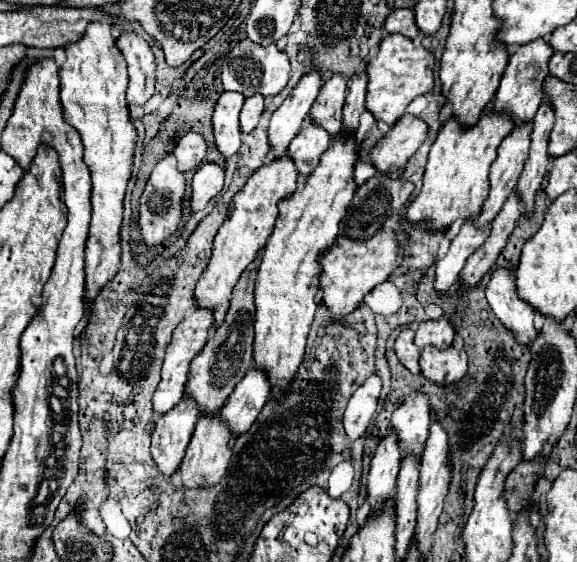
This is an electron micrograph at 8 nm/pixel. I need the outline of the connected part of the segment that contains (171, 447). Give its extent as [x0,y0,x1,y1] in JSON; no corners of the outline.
[152,398,198,476]

